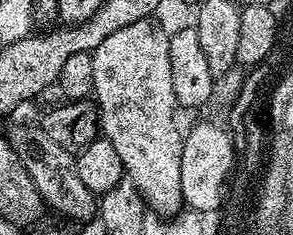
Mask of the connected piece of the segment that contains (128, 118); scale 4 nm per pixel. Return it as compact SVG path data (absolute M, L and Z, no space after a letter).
M146 19L139 23L131 23L131 27L123 27L119 31L115 31L115 35L107 35L107 39L103 39L103 43L99 43L99 47L93 50L93 66L95 67L95 75L93 76L93 92L98 110L101 114L100 132L103 134L104 140L111 143L111 147L115 147L115 152L119 154L119 159L123 159L123 167L125 168L125 177L133 181L138 189L139 195L142 197L146 206L150 210L153 209L157 213L162 213L162 218L169 219L174 215L180 214L183 209L181 199L181 184L179 183L179 163L181 162L181 152L183 151L183 133L177 130L177 117L179 106L175 99L175 87L171 87L171 55L169 54L169 33L161 30L156 25L156 20Z

